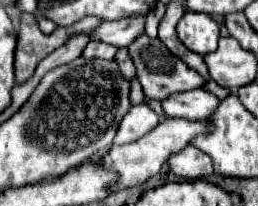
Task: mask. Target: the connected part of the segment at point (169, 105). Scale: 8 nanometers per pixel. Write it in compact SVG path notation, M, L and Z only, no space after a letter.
M192 89L188 93L176 93L176 97L168 97L168 101L160 101L166 117L180 117L180 119L194 119L204 121L210 119L214 109L218 107L220 99L204 89Z

